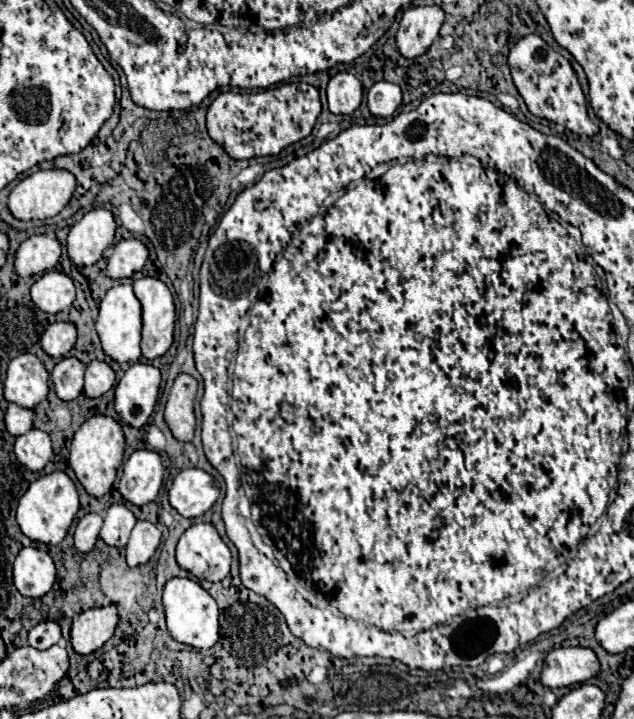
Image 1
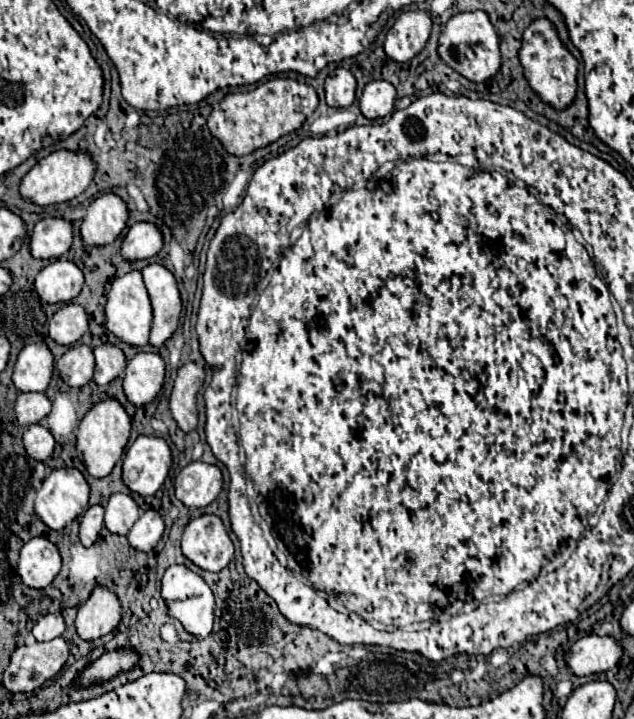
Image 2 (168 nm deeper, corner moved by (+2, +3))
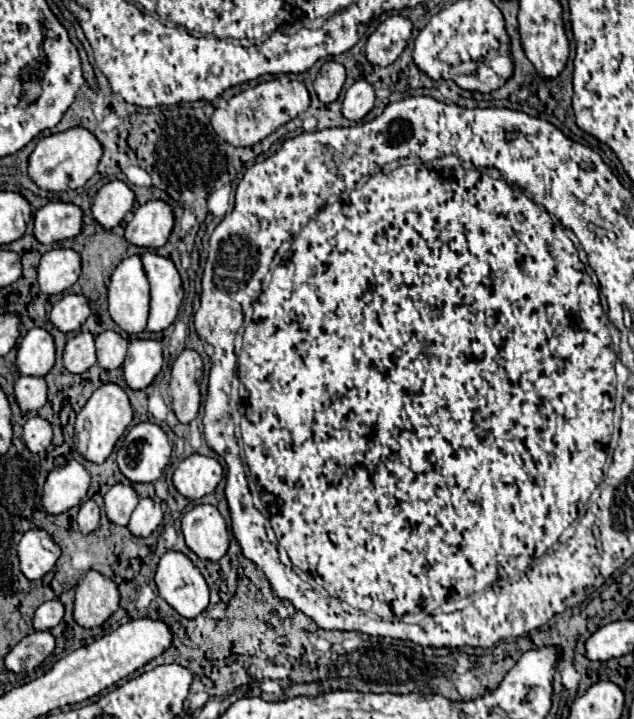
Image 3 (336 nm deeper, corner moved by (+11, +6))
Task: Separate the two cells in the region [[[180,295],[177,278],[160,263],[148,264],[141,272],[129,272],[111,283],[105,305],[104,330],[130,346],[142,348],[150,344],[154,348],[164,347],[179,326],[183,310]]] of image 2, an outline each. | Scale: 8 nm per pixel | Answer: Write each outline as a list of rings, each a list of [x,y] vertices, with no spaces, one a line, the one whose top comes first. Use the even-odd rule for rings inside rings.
[[[160,263],[148,264],[141,274],[153,313],[149,344],[154,348],[164,347],[179,326],[183,310],[177,278]]]
[[[134,270],[113,280],[107,297],[108,302],[105,305],[106,327],[104,330],[130,346],[142,348],[142,346],[149,344],[153,313],[141,272]]]

